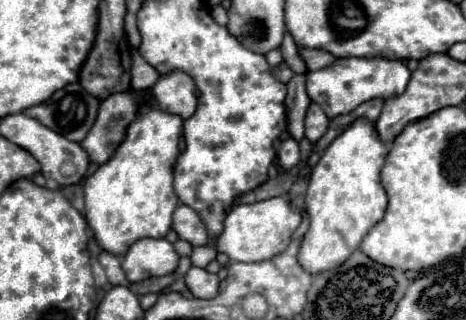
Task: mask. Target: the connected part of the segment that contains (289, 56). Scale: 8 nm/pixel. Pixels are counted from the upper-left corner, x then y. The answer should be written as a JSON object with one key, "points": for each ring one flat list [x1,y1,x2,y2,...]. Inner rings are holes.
{"points":[[286,34,286,40,284,40,284,44,282,44,282,48,280,48,280,52,282,52,282,56,284,56,284,60,288,62,288,66,296,72,296,74,304,74,306,72,306,66,304,66,304,60,300,58,300,54,298,54,298,48,296,48,296,44,292,42,290,44,290,34]]}

